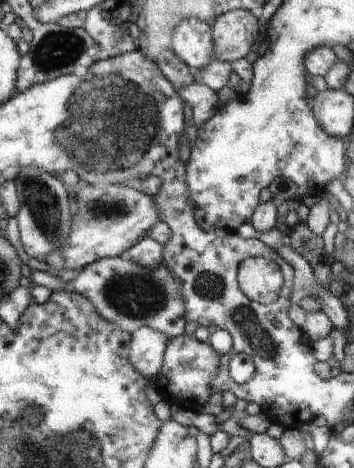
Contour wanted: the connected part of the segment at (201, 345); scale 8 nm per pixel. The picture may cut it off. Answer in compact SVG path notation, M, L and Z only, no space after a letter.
M187 334L172 336L166 343L162 367L151 383L167 403L199 409L213 393L211 384L215 381L219 366L220 354L210 346L209 341L200 342Z

